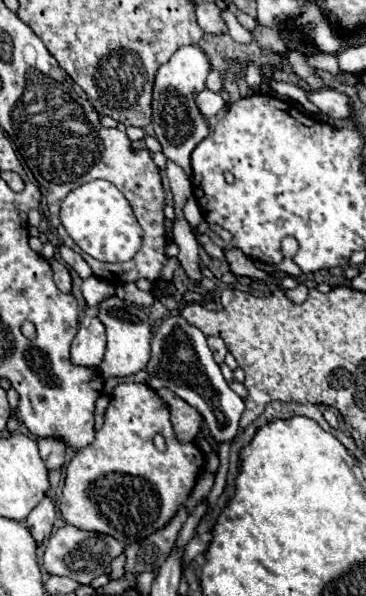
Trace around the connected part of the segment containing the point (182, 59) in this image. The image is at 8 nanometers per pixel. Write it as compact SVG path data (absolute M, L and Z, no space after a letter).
M188 45L180 47L168 63L160 65L156 79L154 79L154 97L152 97L152 125L156 131L156 139L162 145L162 153L174 161L178 167L184 169L184 173L190 177L190 155L196 149L200 141L208 137L208 125L206 119L200 115L194 97L206 87L206 75L210 73L210 61L206 53L202 53L200 47Z

